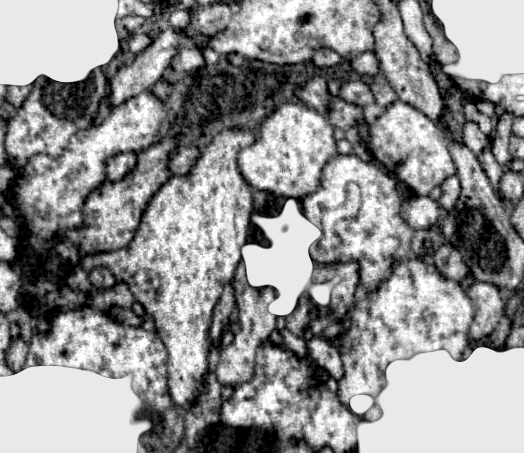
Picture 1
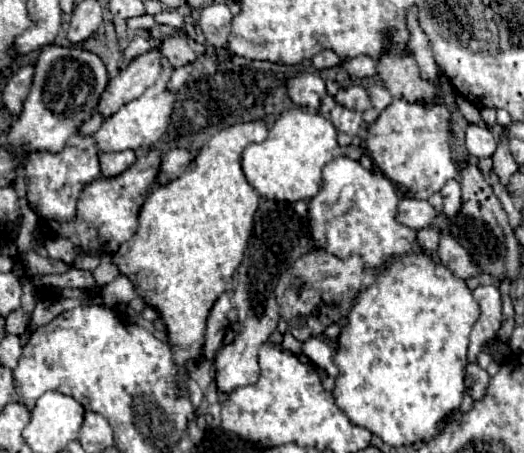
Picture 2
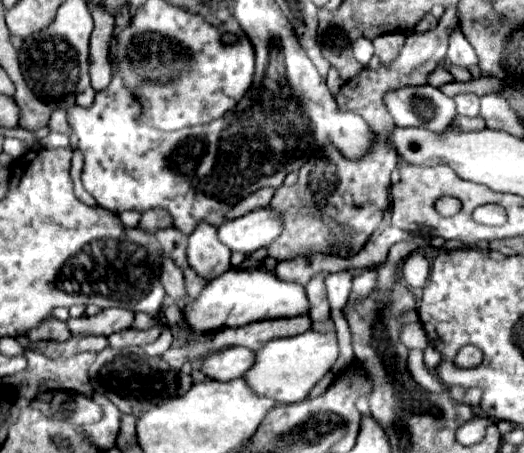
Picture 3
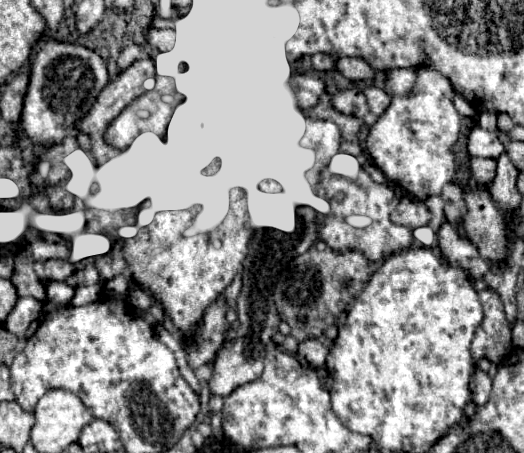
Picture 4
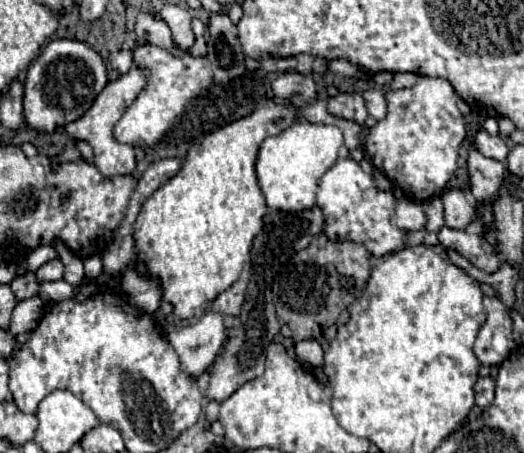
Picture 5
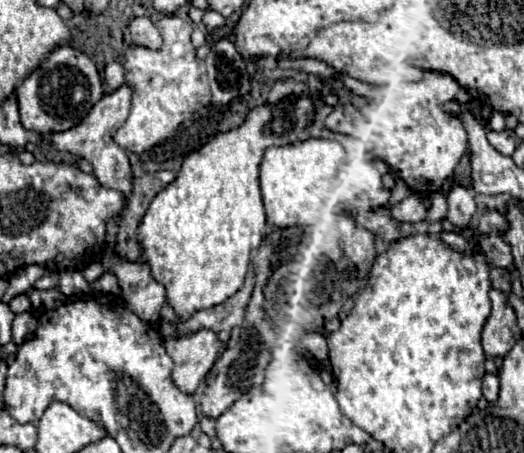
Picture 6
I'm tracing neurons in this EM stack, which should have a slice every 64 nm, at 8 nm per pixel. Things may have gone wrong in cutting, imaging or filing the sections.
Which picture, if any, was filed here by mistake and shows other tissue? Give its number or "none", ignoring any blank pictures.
3

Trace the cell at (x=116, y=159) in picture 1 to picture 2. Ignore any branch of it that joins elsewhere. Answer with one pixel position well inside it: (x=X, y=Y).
(x=112, y=164)

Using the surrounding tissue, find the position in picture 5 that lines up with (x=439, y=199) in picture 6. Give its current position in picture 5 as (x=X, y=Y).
(x=436, y=208)

